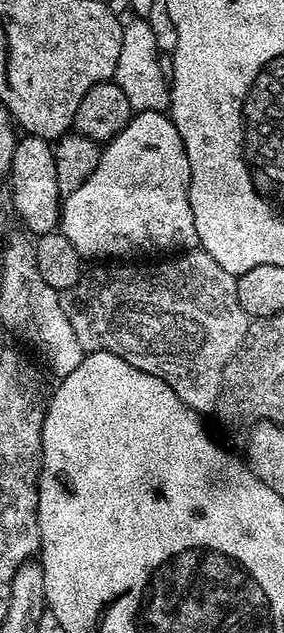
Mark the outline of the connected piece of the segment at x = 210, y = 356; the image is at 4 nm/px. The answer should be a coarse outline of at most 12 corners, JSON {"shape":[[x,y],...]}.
{"shape":[[203,250],[86,271],[64,297],[110,352],[212,413],[251,323]]}

